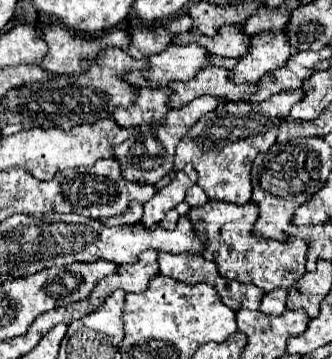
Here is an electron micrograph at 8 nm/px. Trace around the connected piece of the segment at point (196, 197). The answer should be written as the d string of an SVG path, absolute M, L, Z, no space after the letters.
M195 184L187 191L185 201L191 207L197 207L203 206L203 204L209 201L209 198L207 197L205 192L197 184Z

